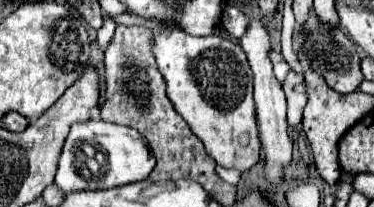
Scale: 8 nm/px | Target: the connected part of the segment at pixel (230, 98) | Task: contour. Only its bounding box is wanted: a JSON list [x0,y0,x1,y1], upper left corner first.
[153,31,261,171]

